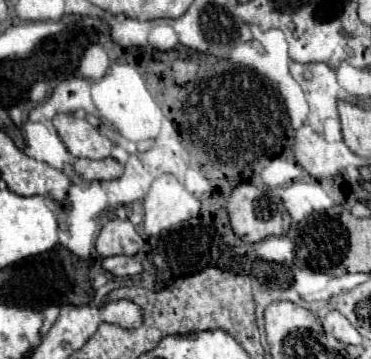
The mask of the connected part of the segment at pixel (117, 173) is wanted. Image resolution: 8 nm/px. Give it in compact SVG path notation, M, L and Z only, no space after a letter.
M111 157L99 159L99 161L77 159L73 167L83 181L113 181L123 175L123 165Z

